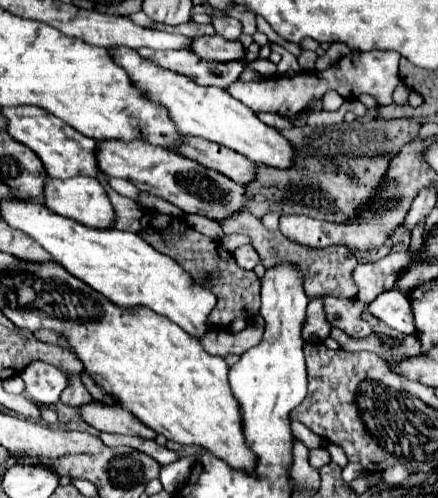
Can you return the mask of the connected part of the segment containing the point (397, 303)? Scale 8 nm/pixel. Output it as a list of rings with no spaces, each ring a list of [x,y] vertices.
[[[387,291],[379,295],[371,305],[369,311],[385,321],[389,327],[405,333],[405,335],[415,335],[415,323],[413,323],[413,313],[411,313],[411,303],[409,297],[395,291]]]

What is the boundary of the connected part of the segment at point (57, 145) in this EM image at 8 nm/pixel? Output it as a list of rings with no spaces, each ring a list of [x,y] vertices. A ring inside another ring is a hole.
[[[13,107],[13,109],[3,109],[3,115],[7,117],[7,133],[27,145],[35,155],[43,161],[45,171],[49,177],[55,179],[69,179],[77,175],[85,177],[99,177],[99,167],[97,167],[97,143],[89,137],[79,137],[75,129],[71,129],[67,123],[59,121],[57,117],[51,117],[51,113],[39,109],[39,107]]]

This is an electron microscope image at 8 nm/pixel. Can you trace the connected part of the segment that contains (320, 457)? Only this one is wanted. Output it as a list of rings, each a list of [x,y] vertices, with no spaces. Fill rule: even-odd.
[[[319,447],[319,449],[311,449],[309,461],[311,461],[311,467],[313,467],[313,469],[321,469],[323,465],[331,463],[331,455],[329,455],[327,449],[321,449],[321,447]]]

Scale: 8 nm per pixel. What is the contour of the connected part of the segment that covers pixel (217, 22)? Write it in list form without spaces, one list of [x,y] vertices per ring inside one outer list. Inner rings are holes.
[[[211,17],[211,23],[215,31],[225,39],[239,39],[241,35],[241,23],[233,17]]]

